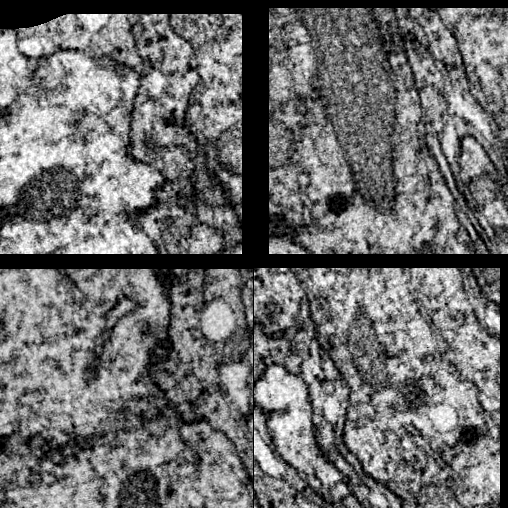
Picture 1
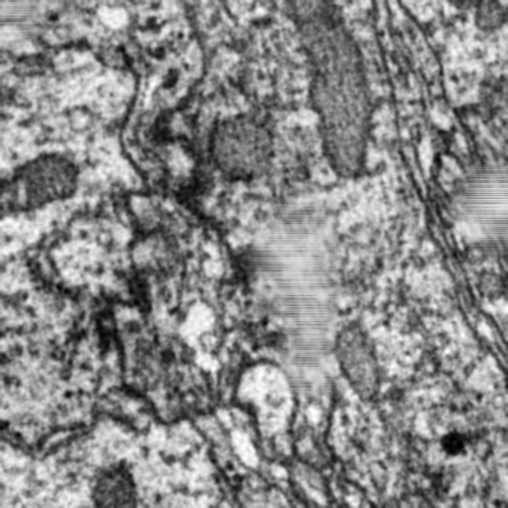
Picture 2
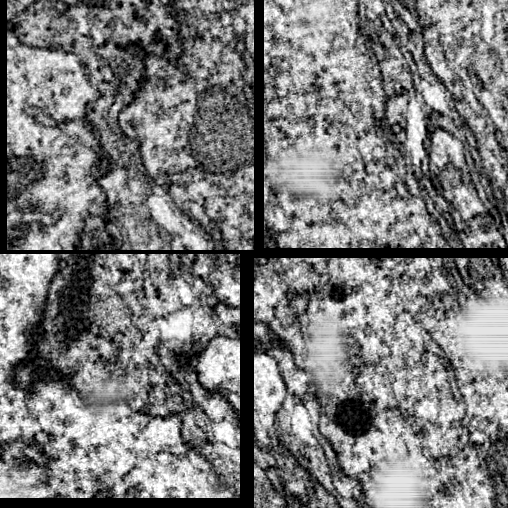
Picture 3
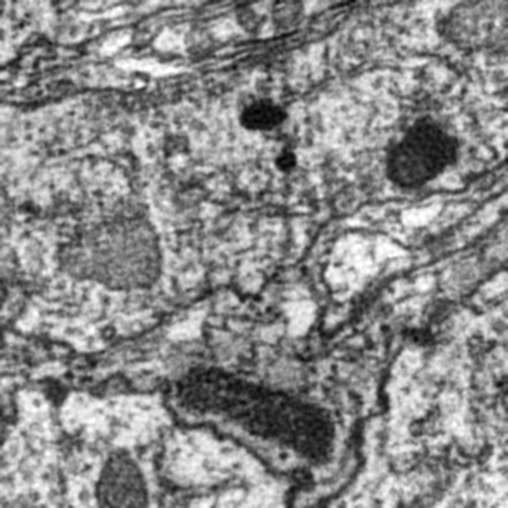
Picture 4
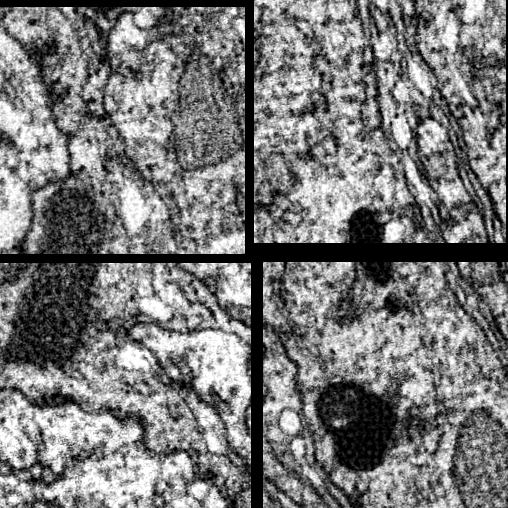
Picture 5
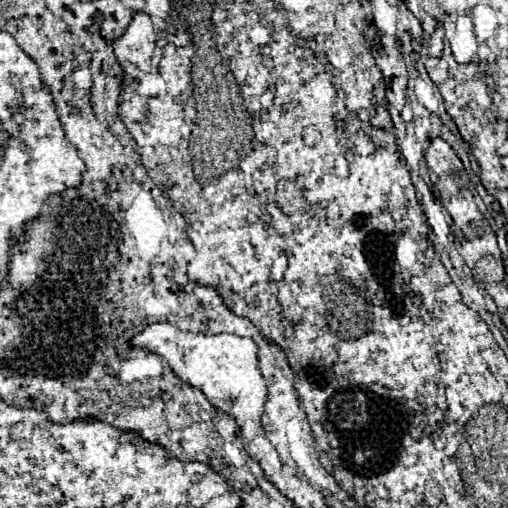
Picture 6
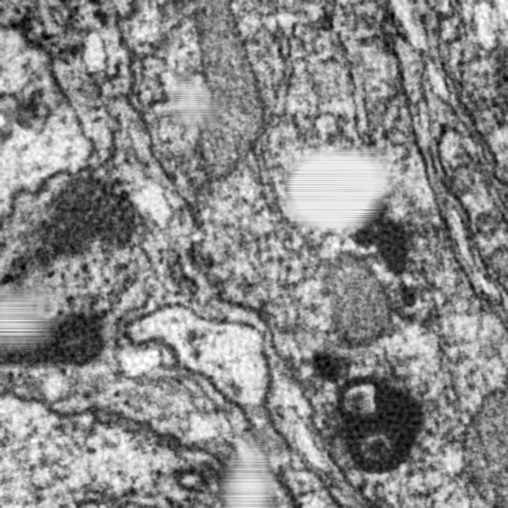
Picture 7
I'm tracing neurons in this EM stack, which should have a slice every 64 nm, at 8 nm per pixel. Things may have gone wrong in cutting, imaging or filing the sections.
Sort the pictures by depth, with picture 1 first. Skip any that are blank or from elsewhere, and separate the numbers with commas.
1, 2, 3, 4, 5, 6, 7

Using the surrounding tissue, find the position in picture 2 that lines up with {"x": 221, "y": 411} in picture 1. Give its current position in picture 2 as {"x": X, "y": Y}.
{"x": 199, "y": 406}

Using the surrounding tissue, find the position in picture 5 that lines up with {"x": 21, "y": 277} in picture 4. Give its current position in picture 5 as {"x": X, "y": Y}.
{"x": 175, "y": 29}

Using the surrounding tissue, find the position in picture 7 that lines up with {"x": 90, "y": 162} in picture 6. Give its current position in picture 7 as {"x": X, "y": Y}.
{"x": 104, "y": 148}

